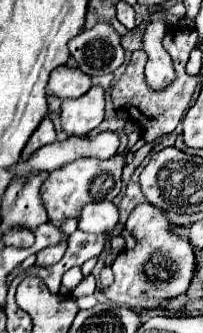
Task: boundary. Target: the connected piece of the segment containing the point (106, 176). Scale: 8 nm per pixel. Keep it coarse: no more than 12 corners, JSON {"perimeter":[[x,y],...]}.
{"perimeter":[[122,155],[82,157],[50,173],[50,223],[122,189]]}

